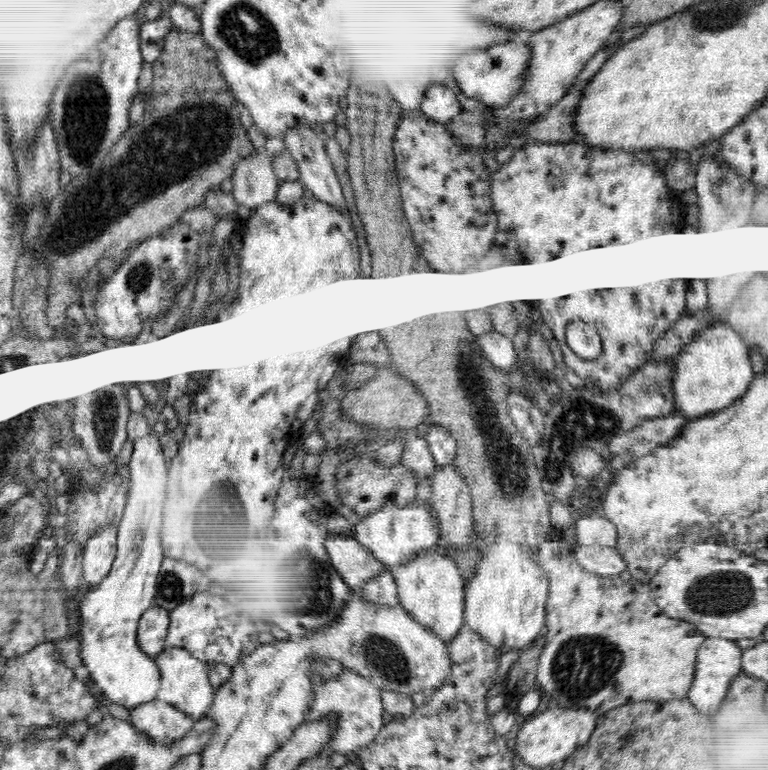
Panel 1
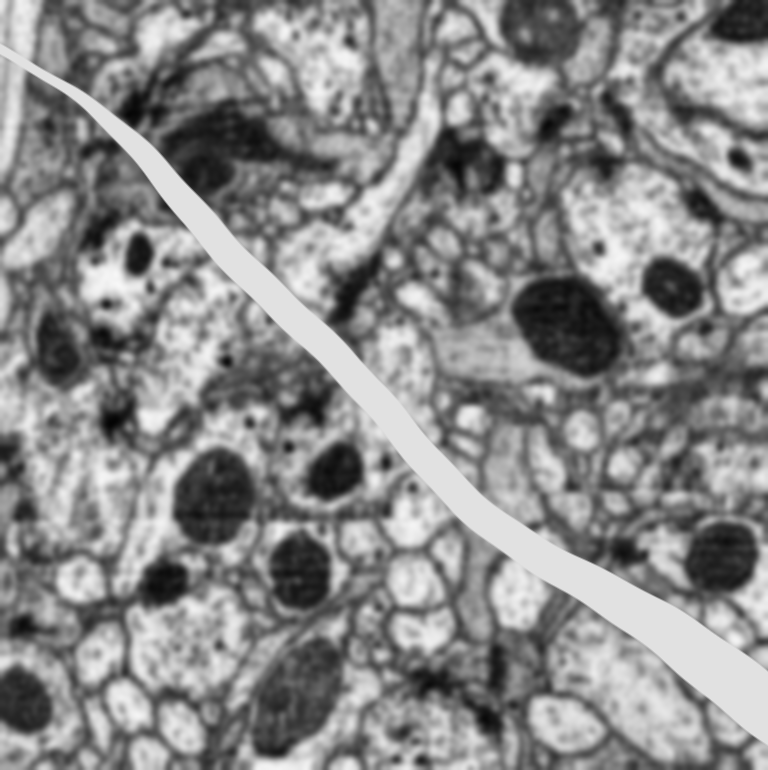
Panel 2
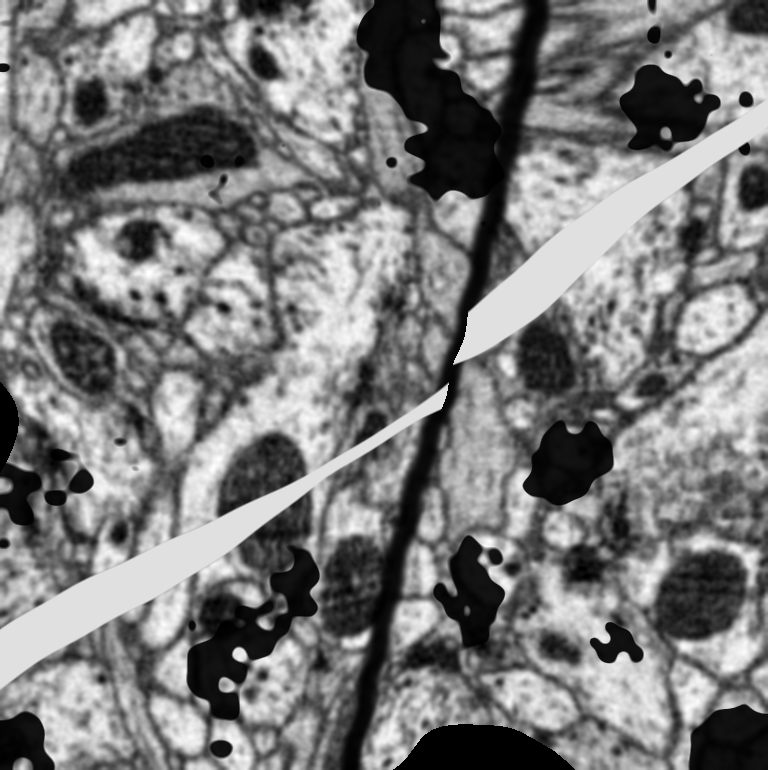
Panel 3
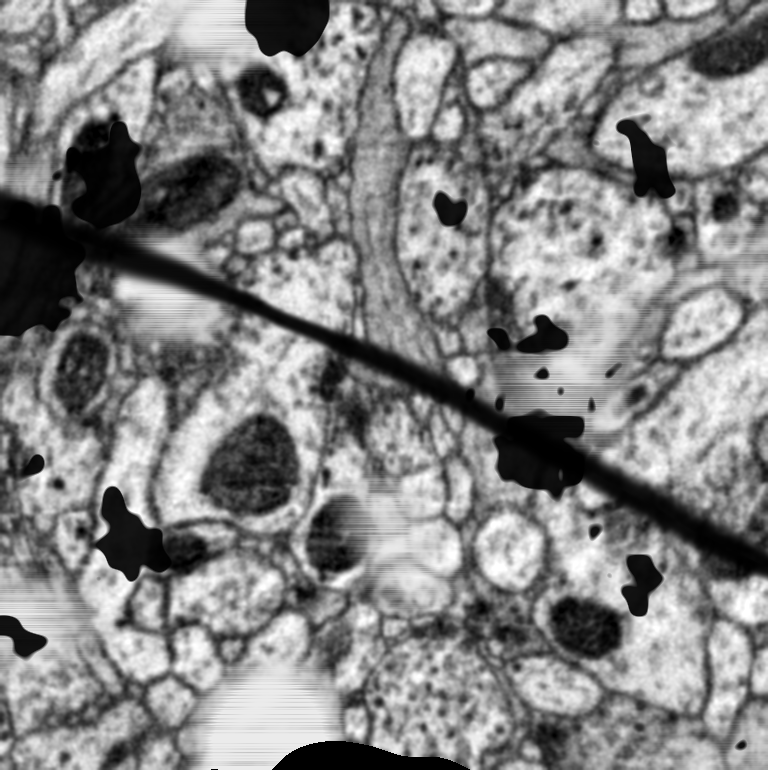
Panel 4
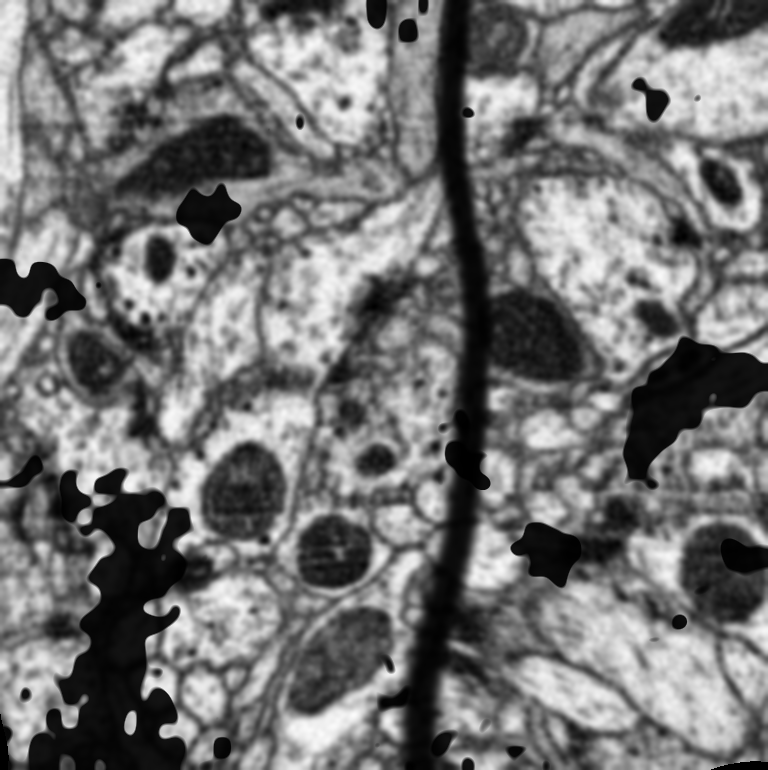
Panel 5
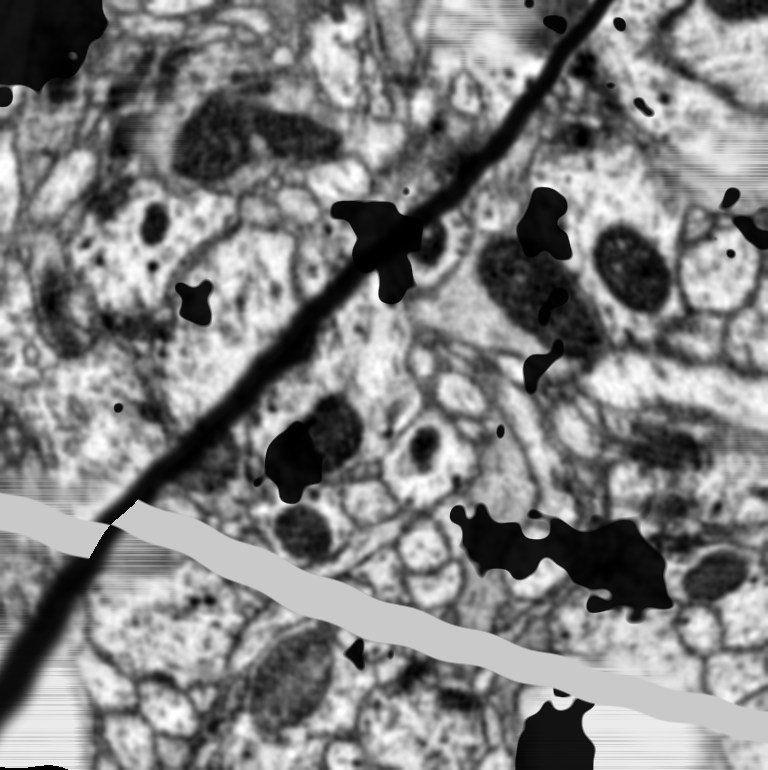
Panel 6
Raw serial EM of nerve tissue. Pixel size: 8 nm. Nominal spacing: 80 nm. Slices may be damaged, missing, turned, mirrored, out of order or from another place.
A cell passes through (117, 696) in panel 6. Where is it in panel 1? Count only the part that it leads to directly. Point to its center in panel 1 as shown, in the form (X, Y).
(112, 610)

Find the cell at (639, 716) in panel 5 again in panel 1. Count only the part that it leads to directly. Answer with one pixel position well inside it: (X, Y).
(546, 737)

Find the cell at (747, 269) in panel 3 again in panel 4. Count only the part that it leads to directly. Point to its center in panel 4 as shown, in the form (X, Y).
(687, 282)

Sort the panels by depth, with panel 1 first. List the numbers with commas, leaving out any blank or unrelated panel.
1, 4, 3, 5, 2, 6

